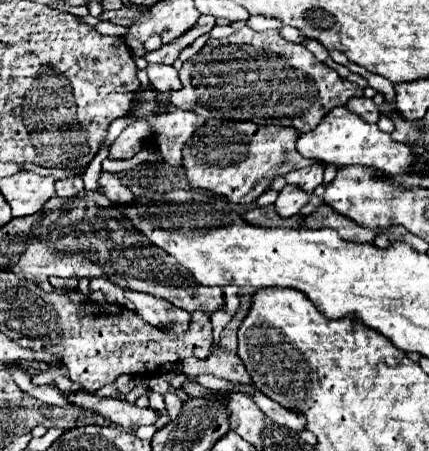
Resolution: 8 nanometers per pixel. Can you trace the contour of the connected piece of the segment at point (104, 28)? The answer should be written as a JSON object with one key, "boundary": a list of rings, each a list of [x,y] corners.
{"boundary":[[[100,22],[96,26],[96,30],[100,30],[102,34],[110,34],[110,36],[120,36],[124,38],[128,34],[128,28],[126,26],[118,26],[118,24],[112,24],[112,22]]]}

